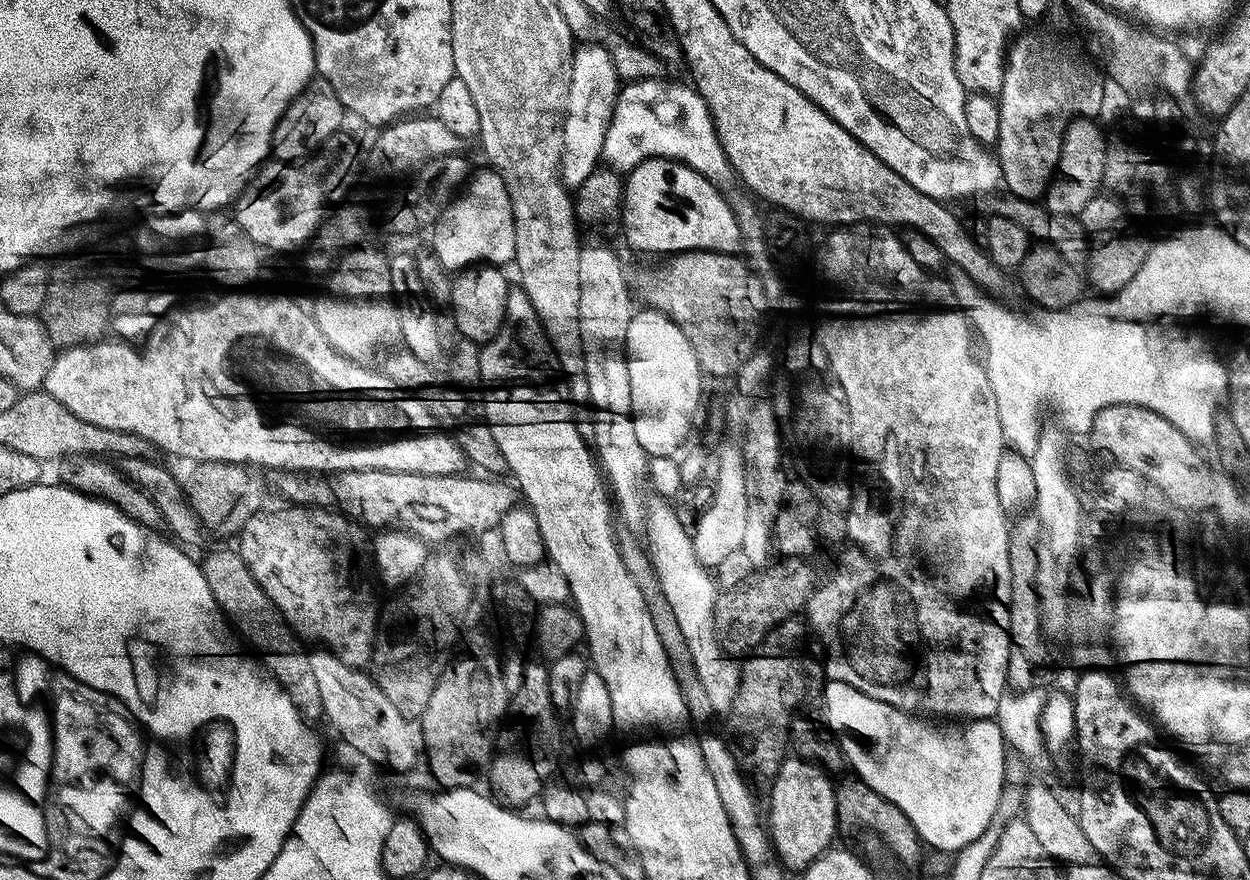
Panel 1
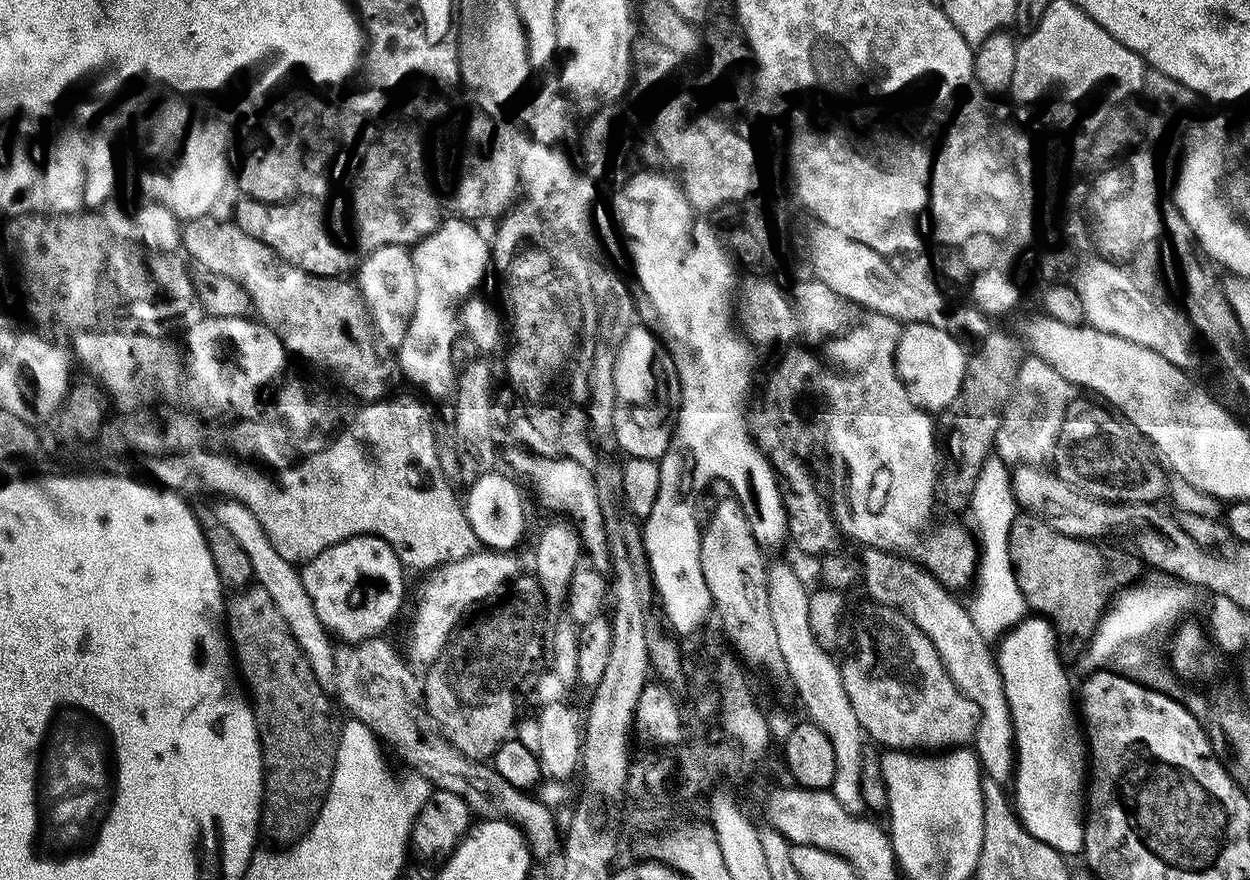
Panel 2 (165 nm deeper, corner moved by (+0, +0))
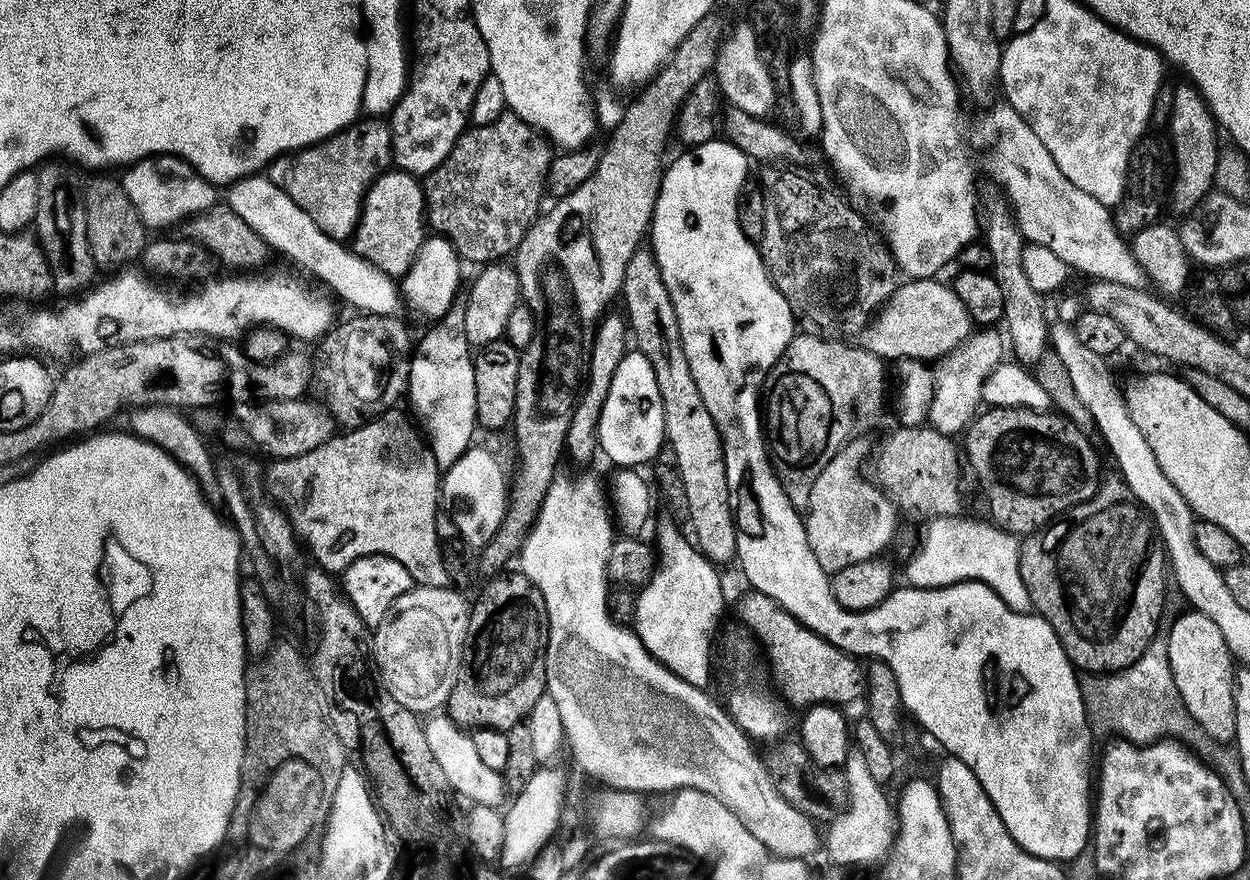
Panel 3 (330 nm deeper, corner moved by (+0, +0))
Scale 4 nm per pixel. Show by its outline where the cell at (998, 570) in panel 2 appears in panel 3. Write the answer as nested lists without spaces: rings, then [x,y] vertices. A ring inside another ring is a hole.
[[[937,516],[927,523],[922,546],[909,557],[905,581],[914,588],[944,588],[964,580],[978,580],[990,586],[1015,612],[1029,611],[1034,600],[1029,585],[1022,582],[1020,544],[1015,535],[988,522],[958,517]]]

